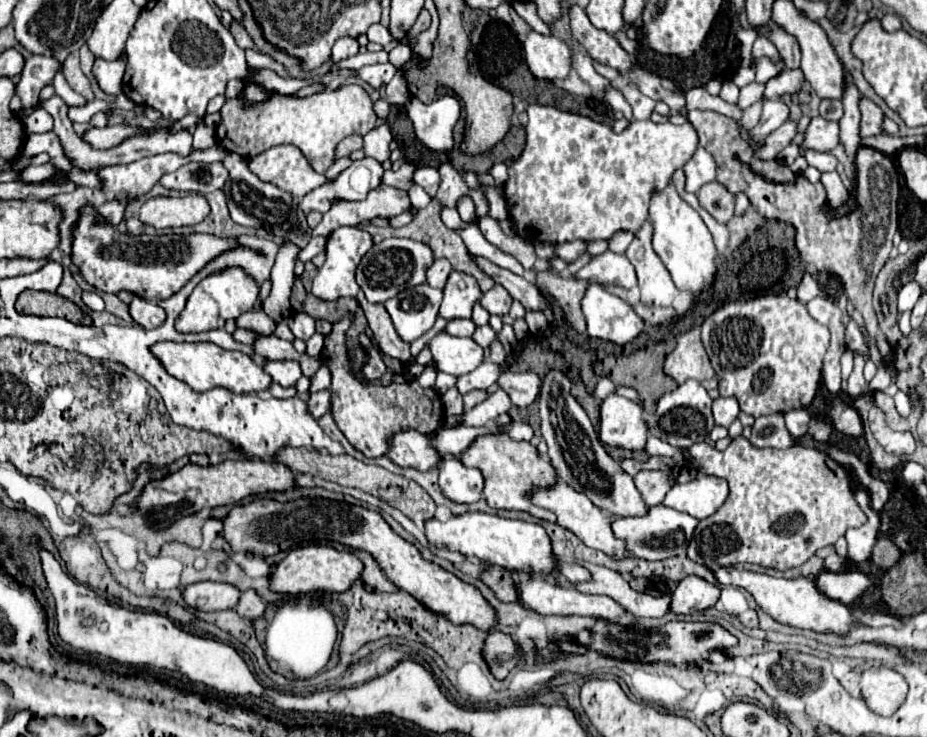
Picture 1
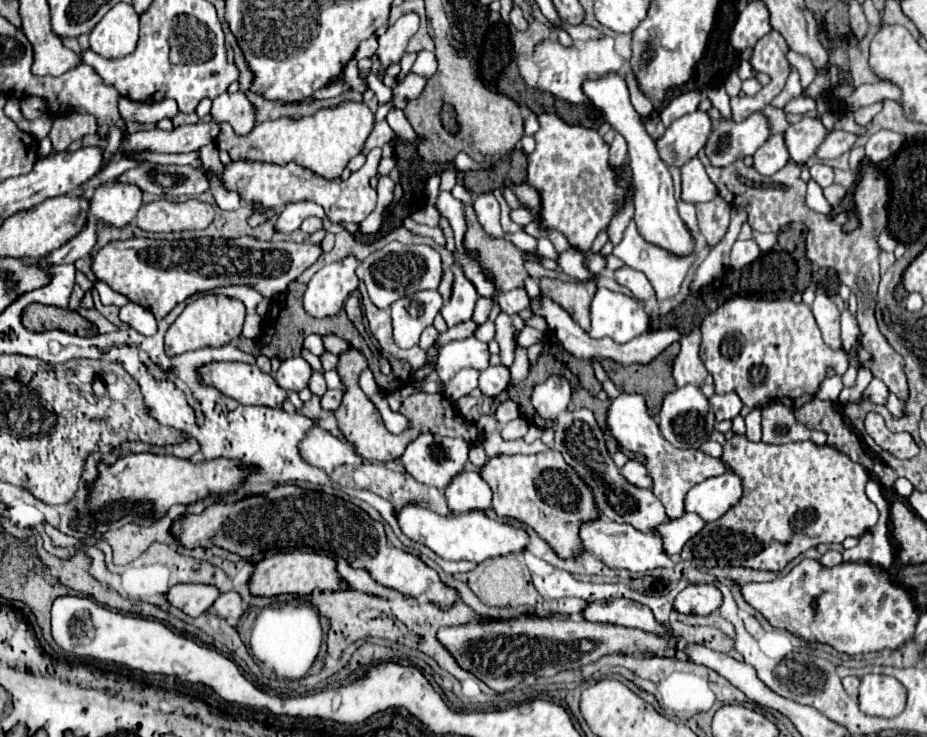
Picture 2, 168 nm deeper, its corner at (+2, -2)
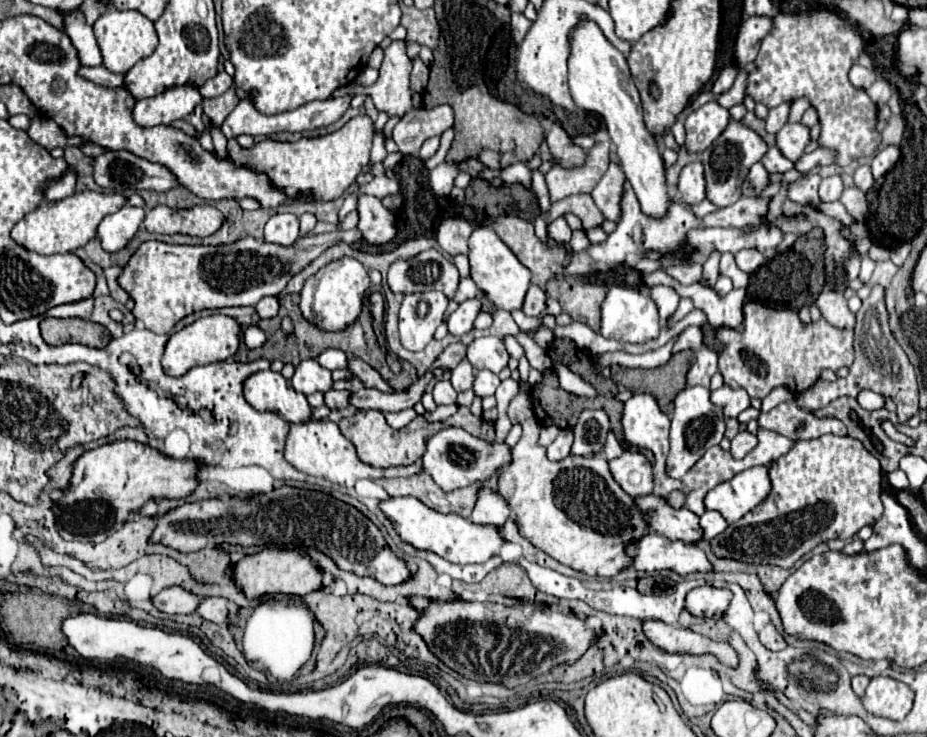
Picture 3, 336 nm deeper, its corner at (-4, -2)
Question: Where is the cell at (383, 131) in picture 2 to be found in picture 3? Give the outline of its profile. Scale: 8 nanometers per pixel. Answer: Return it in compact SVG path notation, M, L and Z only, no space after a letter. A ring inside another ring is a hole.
M436 106L432 110L416 108L410 110L394 128L394 142L402 154L418 154L422 142L430 136L440 136L452 128L454 114L450 106Z

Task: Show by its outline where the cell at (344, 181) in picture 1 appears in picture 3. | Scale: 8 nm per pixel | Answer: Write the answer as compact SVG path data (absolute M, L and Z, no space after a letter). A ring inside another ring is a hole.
M276 214L264 228L266 242L290 246L300 236L300 220L294 214Z

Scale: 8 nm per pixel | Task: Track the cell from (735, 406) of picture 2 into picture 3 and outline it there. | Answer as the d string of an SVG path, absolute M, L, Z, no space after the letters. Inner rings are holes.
M722 386L720 390L712 392L712 402L722 408L724 418L736 418L742 410L750 406L750 398L744 388L732 390L728 386Z

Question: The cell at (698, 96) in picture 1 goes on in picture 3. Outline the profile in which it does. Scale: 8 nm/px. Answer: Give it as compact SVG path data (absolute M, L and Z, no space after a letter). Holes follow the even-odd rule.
M832 10L812 14L778 12L772 32L762 40L758 58L754 60L758 68L750 74L746 92L768 108L806 96L820 116L820 146L834 148L838 152L836 164L846 166L854 158L872 156L880 142L880 134L874 130L876 104L864 90L854 88L848 80L848 70L862 52L864 42L856 26L842 20Z

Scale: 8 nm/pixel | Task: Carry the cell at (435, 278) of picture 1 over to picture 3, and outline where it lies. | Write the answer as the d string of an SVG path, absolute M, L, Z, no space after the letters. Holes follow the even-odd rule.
M462 278L462 280L460 280L460 286L458 286L458 292L456 292L456 296L454 296L454 302L456 302L456 298L466 300L466 298L474 298L476 294L478 294L476 284L474 284L470 278Z

